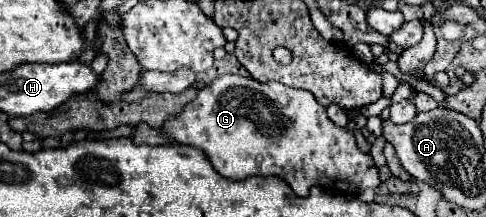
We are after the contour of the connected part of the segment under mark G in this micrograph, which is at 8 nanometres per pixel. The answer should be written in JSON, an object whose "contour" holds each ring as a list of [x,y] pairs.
{"contour":[[[241,75],[217,77],[215,81],[205,85],[191,103],[187,103],[181,115],[169,119],[163,125],[163,131],[179,143],[203,149],[213,167],[227,179],[275,175],[287,181],[299,197],[307,197],[309,189],[315,185],[339,193],[357,195],[363,189],[375,189],[381,183],[373,157],[357,147],[355,137],[347,127],[335,125],[327,117],[325,107],[309,91],[293,89],[277,81],[259,83],[251,77]]]}

